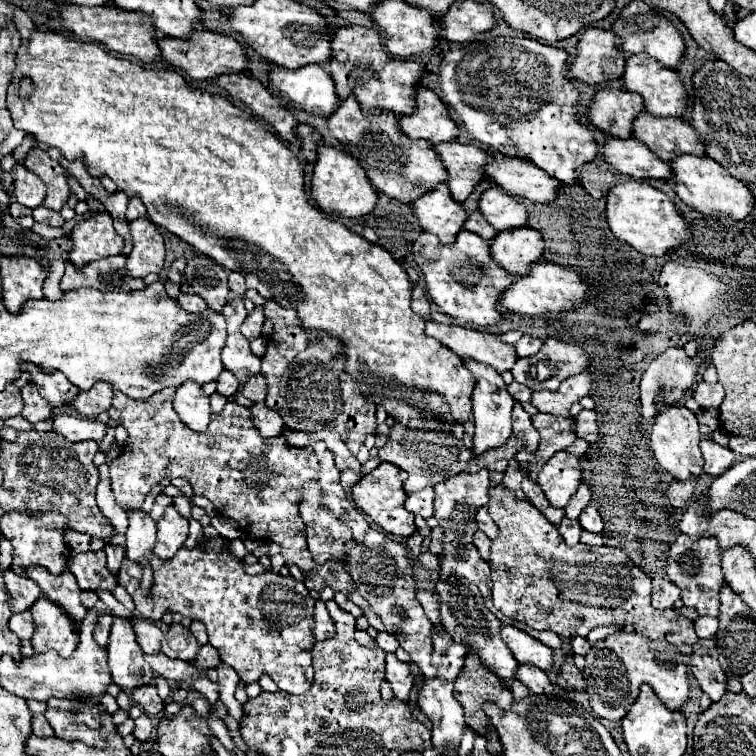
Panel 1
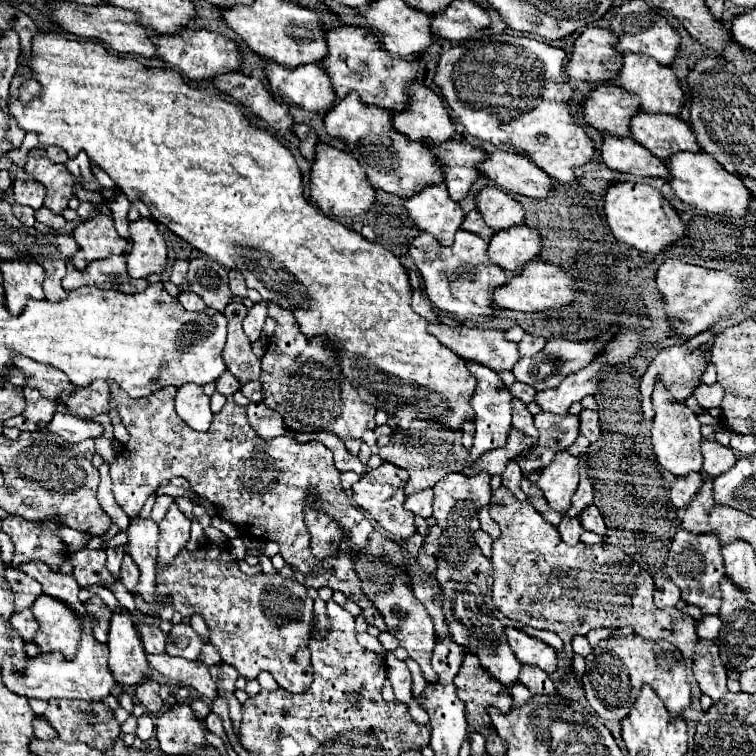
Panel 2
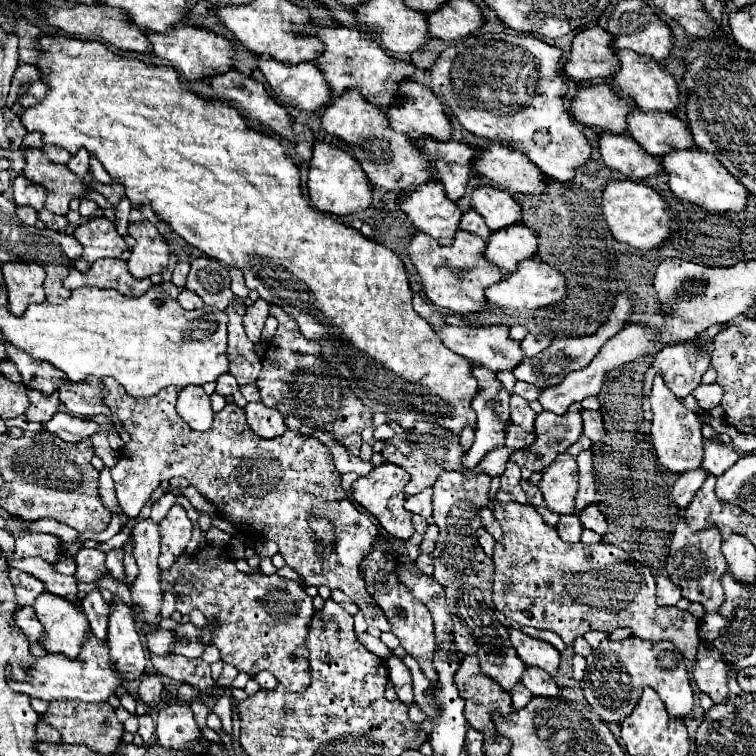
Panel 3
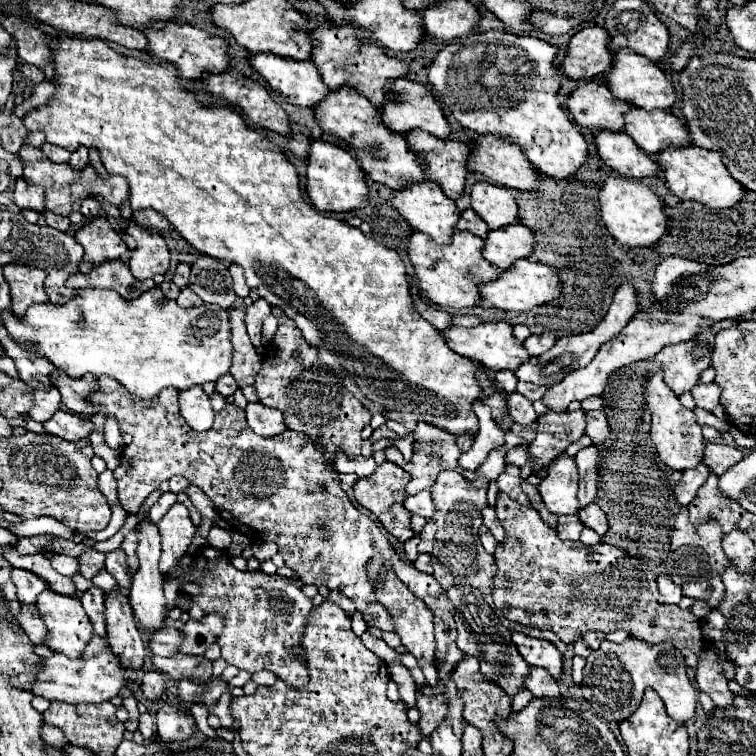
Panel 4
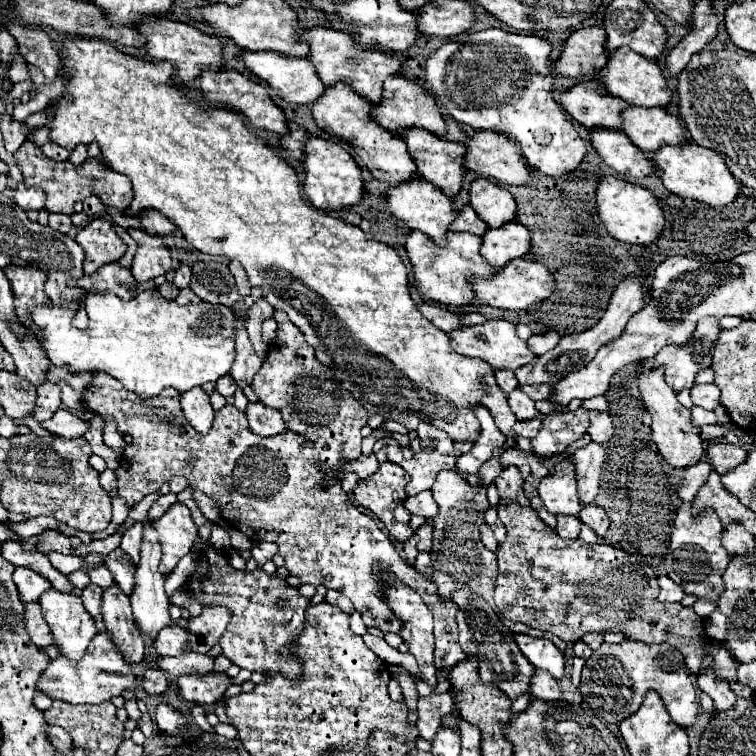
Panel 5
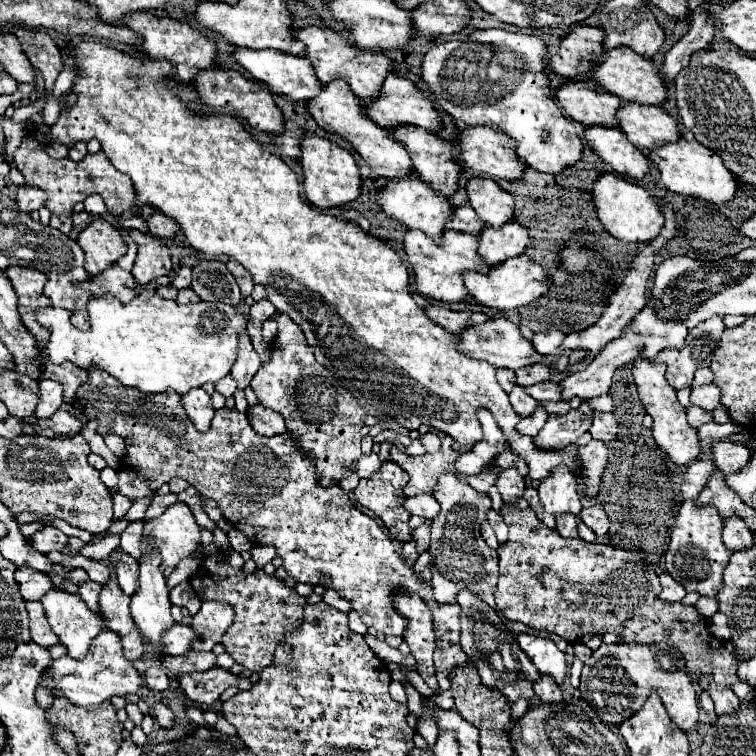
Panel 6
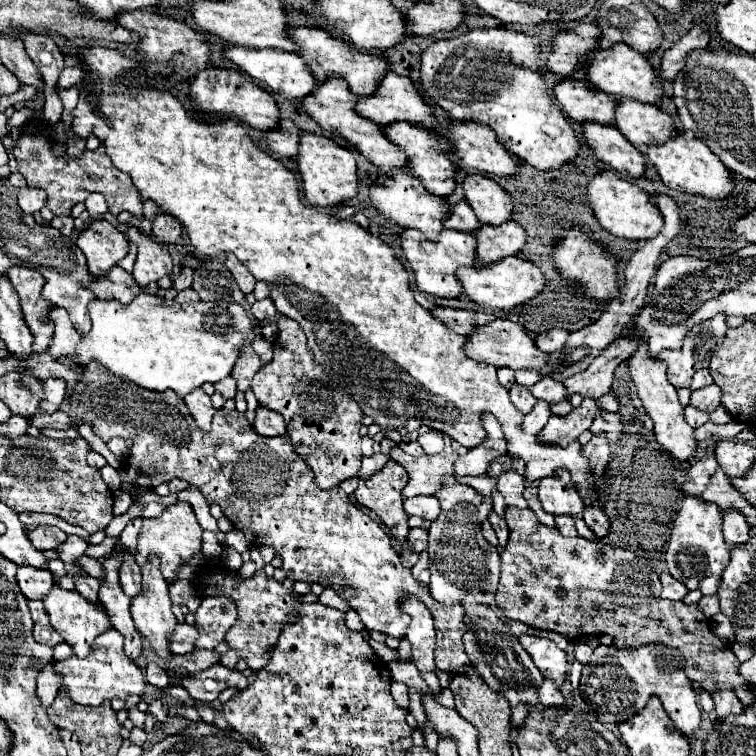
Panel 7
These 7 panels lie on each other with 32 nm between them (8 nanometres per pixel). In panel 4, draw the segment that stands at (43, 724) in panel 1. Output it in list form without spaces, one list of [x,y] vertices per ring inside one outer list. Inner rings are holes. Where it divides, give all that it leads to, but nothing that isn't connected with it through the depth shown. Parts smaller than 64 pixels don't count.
[[[48,724],[42,726],[40,736],[42,736],[44,742],[48,742],[48,744],[52,744],[52,746],[58,746],[58,748],[62,748],[62,746],[68,744],[68,742],[64,740],[64,734],[62,734],[60,730],[56,730],[54,726],[48,726]]]

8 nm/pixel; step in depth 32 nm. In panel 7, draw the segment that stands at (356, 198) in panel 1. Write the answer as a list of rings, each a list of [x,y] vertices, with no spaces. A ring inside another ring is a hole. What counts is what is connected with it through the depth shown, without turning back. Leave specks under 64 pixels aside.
[[[302,134],[296,162],[302,174],[304,196],[312,206],[338,206],[358,194],[358,168],[354,156],[334,140],[316,134]]]

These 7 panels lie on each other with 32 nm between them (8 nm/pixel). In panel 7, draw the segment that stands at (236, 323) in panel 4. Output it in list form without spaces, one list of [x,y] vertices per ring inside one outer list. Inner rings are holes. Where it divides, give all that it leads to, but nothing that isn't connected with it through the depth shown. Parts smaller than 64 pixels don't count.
[[[244,344],[240,348],[240,356],[232,368],[232,378],[238,382],[238,390],[240,392],[246,392],[250,388],[250,382],[254,378],[254,374],[260,370],[260,358],[258,354],[254,352],[254,348],[250,344]]]

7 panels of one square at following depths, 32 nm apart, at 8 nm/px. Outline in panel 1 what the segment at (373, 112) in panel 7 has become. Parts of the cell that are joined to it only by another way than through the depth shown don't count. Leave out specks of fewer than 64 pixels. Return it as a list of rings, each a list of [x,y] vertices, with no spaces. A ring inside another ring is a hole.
[[[418,88],[414,114],[400,116],[398,126],[406,136],[414,140],[424,138],[434,146],[458,138],[458,126],[454,120],[450,120],[448,108],[438,94],[428,88]]]

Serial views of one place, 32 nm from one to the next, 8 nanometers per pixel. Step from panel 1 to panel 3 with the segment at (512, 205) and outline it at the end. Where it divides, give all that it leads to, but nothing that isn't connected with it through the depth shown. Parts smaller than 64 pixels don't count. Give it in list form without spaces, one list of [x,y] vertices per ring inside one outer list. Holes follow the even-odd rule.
[[[492,186],[476,188],[472,196],[472,204],[474,210],[486,220],[488,228],[492,230],[502,230],[522,220],[522,208],[512,198],[512,194]]]

